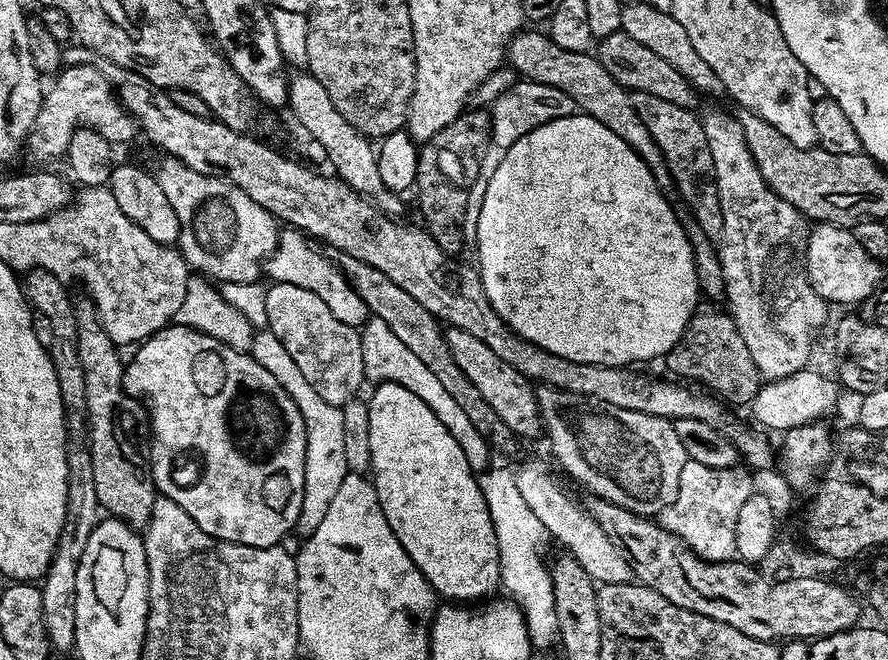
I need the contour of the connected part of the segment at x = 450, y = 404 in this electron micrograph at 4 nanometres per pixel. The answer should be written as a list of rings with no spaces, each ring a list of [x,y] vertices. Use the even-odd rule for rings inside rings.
[[[372,316],[364,321],[363,328],[359,329],[359,334],[362,342],[362,366],[365,377],[373,385],[394,382],[398,386],[406,386],[406,390],[410,390],[410,394],[418,394],[418,398],[422,398],[422,402],[426,402],[426,406],[430,406],[430,410],[434,410],[434,414],[438,414],[438,422],[442,422],[442,426],[446,426],[446,430],[450,430],[450,434],[454,434],[454,442],[458,442],[458,446],[462,446],[462,454],[465,455],[472,472],[481,474],[489,469],[492,464],[490,462],[491,445],[482,438],[482,434],[478,434],[478,430],[474,430],[470,418],[466,418],[466,414],[458,406],[458,402],[454,402],[454,398],[450,398],[449,392],[438,382],[433,371],[394,334],[393,330],[390,330],[390,327],[386,326],[386,322],[382,318]]]

